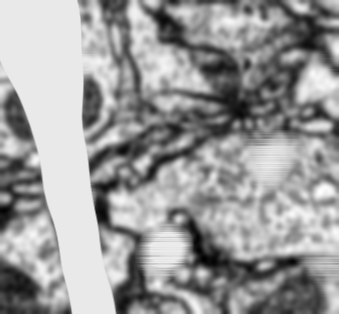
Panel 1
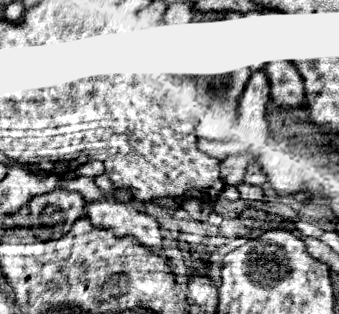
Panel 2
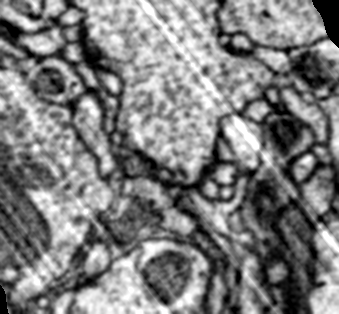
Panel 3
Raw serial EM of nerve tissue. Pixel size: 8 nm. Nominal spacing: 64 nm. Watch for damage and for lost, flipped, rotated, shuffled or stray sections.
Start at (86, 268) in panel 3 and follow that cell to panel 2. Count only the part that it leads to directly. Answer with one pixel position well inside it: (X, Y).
(204, 294)

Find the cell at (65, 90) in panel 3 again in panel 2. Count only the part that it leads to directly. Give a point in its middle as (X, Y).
(51, 213)

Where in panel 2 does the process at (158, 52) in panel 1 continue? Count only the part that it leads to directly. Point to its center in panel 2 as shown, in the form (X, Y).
(122, 218)

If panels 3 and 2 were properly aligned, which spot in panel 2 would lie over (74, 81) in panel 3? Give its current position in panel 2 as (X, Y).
(61, 198)

